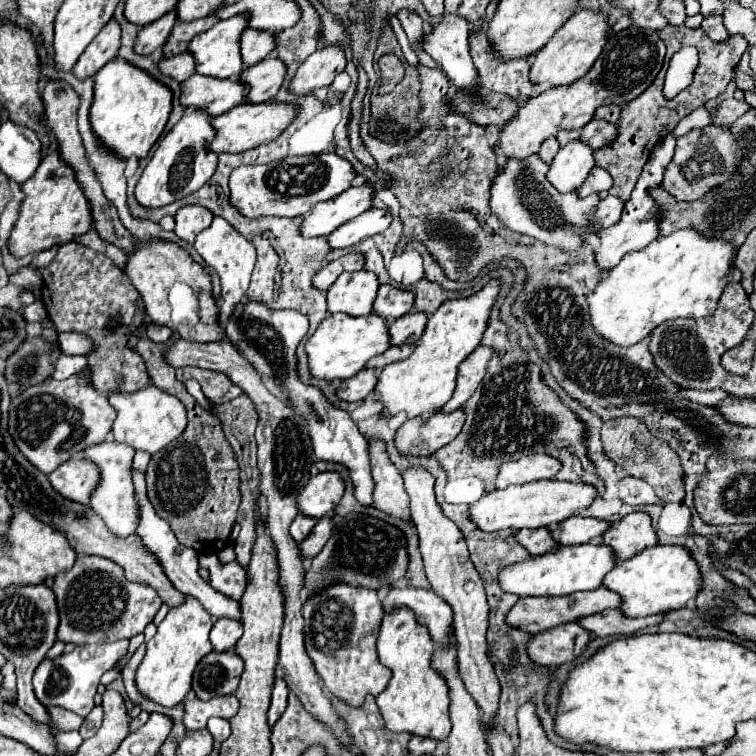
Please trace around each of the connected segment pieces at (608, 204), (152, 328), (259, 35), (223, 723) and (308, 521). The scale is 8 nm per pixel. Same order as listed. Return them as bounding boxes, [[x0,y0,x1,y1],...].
[[597,196,625,226],[147,324,171,342],[241,28,275,68],[207,718,231,744],[289,514,317,542]]

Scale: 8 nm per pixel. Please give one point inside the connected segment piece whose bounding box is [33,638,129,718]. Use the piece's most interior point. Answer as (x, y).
(70, 680)

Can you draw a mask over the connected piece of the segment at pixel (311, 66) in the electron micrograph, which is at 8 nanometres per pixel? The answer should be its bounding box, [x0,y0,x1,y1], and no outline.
[291,44,347,94]

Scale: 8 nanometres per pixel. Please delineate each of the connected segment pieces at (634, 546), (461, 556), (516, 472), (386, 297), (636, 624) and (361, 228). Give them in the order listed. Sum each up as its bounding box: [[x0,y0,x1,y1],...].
[[603,512,657,560],[401,466,499,724],[497,454,561,488],[373,284,415,322],[579,608,665,636],[329,208,393,248]]

